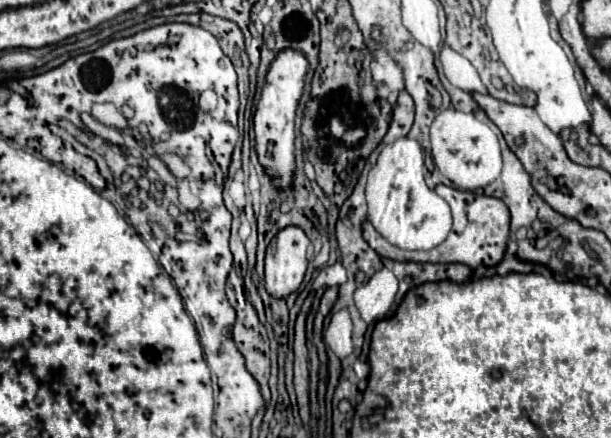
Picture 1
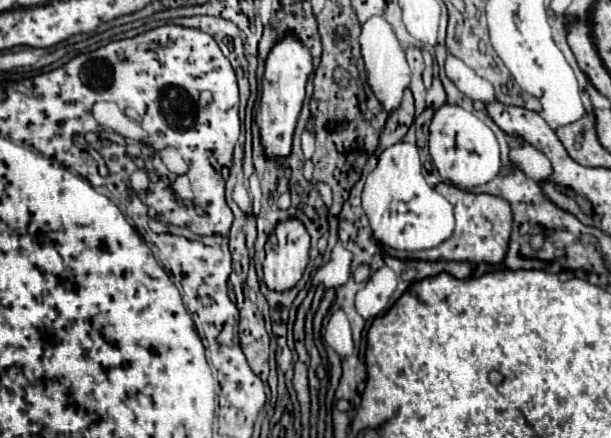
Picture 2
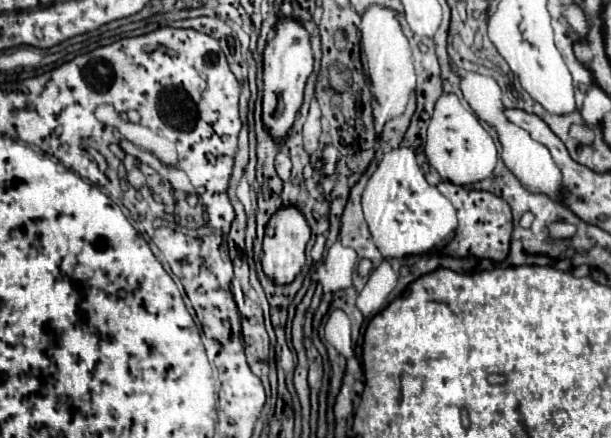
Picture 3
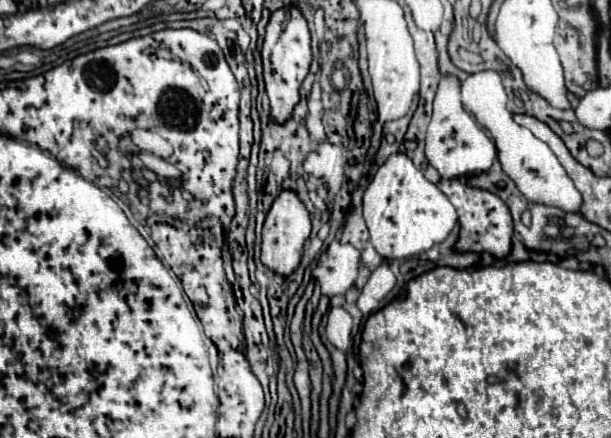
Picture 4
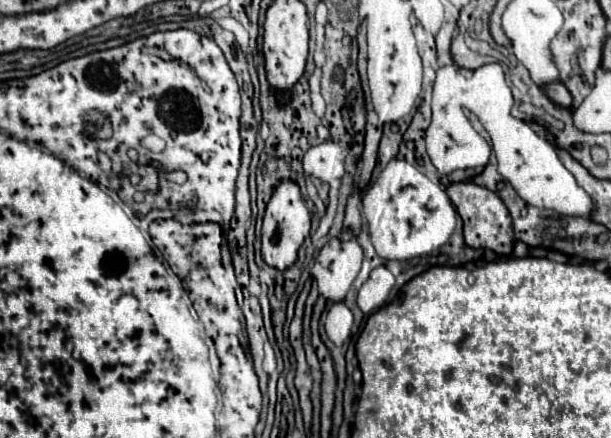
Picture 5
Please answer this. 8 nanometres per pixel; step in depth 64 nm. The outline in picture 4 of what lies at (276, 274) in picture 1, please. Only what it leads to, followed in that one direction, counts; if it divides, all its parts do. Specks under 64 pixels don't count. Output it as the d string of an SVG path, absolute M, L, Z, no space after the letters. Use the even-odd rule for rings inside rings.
M282 190L278 194L278 198L274 200L266 222L264 222L264 230L262 230L262 264L266 268L270 268L272 272L276 272L282 278L288 278L290 274L294 274L294 270L300 266L302 262L302 246L310 236L310 216L308 210L304 208L304 204L298 200L298 196L294 192Z

